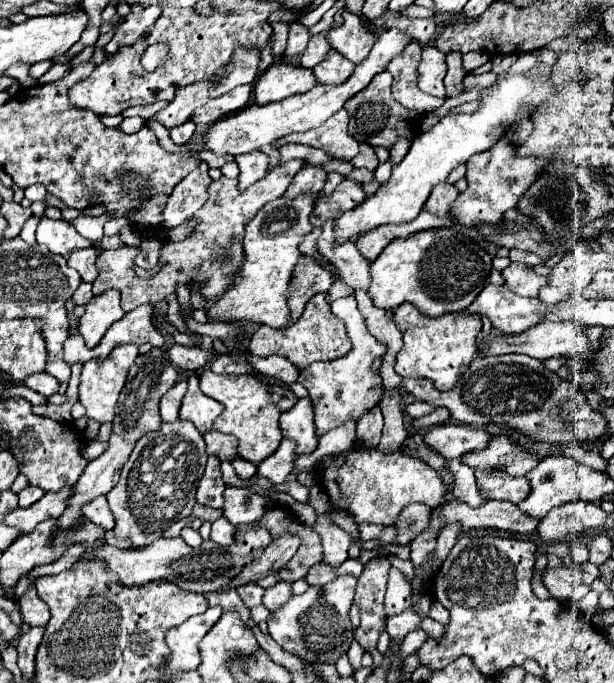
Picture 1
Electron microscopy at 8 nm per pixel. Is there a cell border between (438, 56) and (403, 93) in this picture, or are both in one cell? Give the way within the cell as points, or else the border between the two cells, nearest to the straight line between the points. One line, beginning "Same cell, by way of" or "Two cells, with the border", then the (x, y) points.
Two cells, with the border (423, 45), (424, 52), (417, 68), (418, 87), (424, 93), (444, 100)

